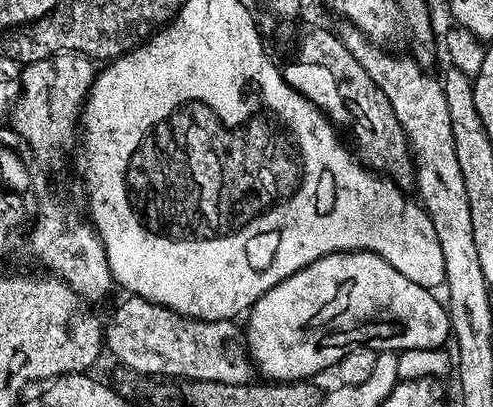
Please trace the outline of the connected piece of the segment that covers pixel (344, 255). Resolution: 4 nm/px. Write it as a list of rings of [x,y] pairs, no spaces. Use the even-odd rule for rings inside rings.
[[[341,250],[338,254],[329,254],[320,260],[316,260],[312,264],[308,264],[304,268],[300,268],[300,272],[296,272],[292,276],[288,276],[280,284],[276,284],[276,288],[272,288],[268,292],[264,292],[264,296],[260,296],[260,300],[256,300],[256,304],[250,307],[248,317],[245,319],[244,325],[244,341],[246,349],[250,351],[250,357],[256,367],[257,373],[262,374],[263,379],[273,380],[276,382],[301,382],[303,380],[314,380],[319,376],[321,370],[337,367],[339,360],[344,357],[350,350],[354,350],[358,346],[367,346],[379,352],[405,352],[407,350],[437,350],[445,347],[448,339],[451,337],[450,332],[450,315],[447,307],[441,301],[434,299],[435,295],[431,291],[424,289],[420,284],[412,284],[412,280],[408,280],[408,276],[396,272],[396,268],[392,268],[392,264],[385,262],[380,256],[376,256],[367,250]]]

